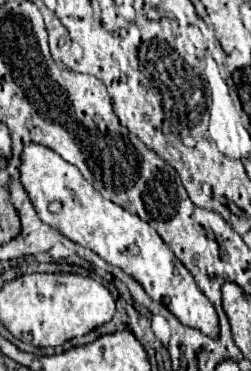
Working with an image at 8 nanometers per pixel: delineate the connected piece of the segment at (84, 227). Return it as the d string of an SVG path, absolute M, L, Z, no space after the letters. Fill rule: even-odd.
M24 144L20 178L42 222L58 228L70 240L90 248L102 260L124 270L128 276L140 282L144 292L154 302L164 304L184 326L196 328L210 338L220 336L218 314L214 306L200 292L192 274L174 256L174 252L170 252L152 226L148 226L136 214L130 214L118 204L102 198L102 194L94 190L88 180L84 180L76 166L68 164L46 146Z

